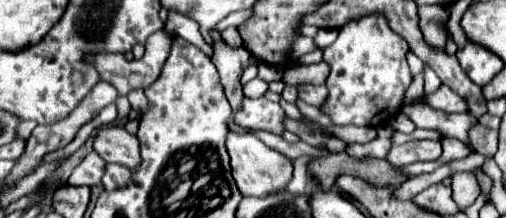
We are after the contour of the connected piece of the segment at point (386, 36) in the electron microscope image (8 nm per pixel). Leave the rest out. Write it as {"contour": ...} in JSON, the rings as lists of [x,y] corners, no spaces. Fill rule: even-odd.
{"contour":[[[366,16],[342,26],[338,40],[324,48],[324,62],[330,66],[330,74],[326,78],[328,104],[324,112],[330,120],[338,126],[378,126],[388,122],[394,114],[380,112],[398,112],[404,90],[410,84],[406,52],[406,40],[386,24],[384,16]]]}

